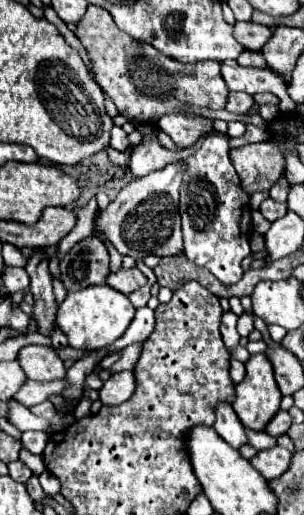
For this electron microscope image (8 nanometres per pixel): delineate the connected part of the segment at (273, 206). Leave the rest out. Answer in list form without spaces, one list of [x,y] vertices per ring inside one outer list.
[[[267,197],[267,199],[261,203],[259,211],[263,213],[263,217],[265,217],[267,221],[277,221],[277,219],[281,219],[281,217],[287,213],[287,203],[279,203],[279,201],[273,201],[273,199]]]

